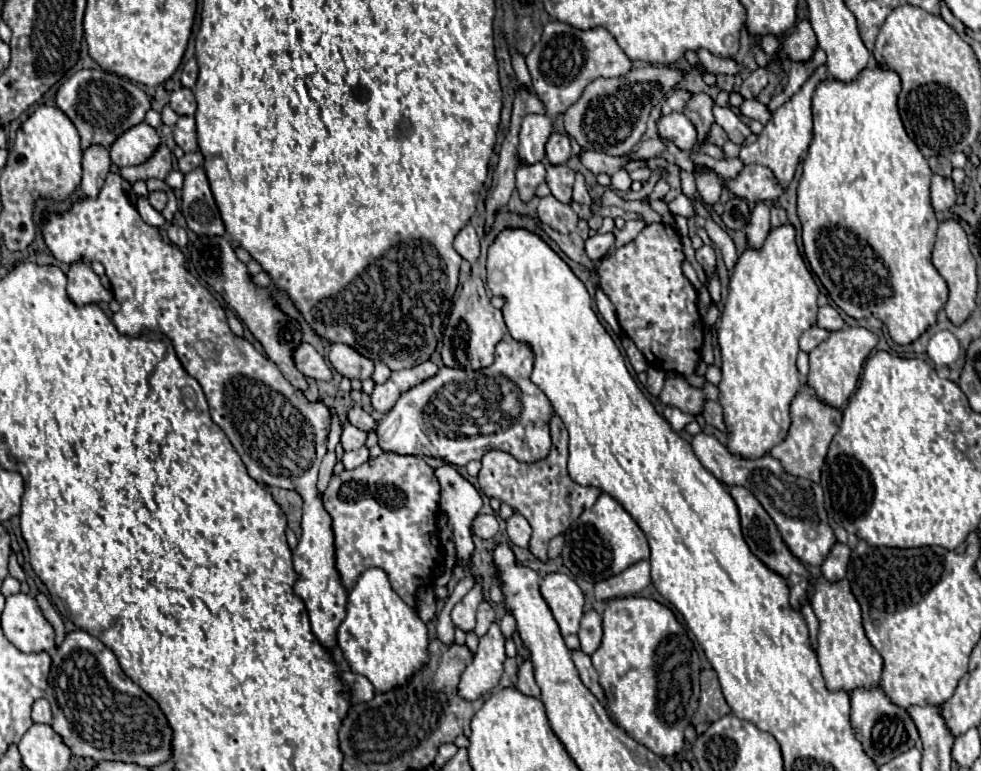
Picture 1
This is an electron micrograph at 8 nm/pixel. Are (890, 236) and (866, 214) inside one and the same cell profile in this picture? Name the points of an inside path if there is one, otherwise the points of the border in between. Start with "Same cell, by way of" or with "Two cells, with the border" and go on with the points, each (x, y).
Same cell, by way of (872, 232)

